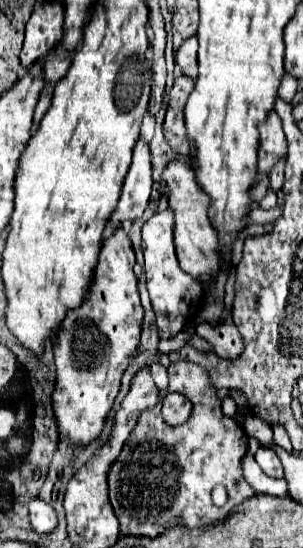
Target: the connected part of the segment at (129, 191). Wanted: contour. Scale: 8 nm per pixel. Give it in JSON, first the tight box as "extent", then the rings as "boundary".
{"extent":[111,138,151,226],"boundary":[[[139,138],[133,148],[133,162],[125,176],[121,198],[111,214],[111,222],[119,226],[123,220],[135,220],[143,214],[151,194],[151,152],[149,144]]]}

